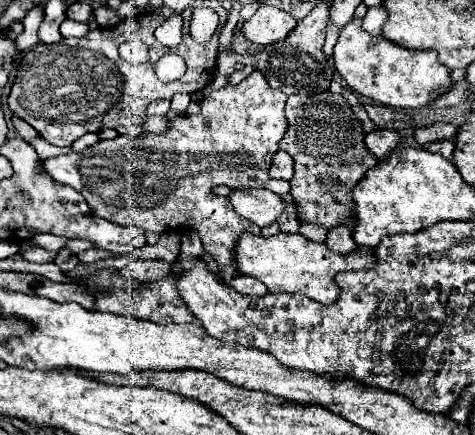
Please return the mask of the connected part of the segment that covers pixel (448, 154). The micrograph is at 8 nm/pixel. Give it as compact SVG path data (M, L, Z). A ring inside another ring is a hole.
M446 139L446 141L434 141L424 145L424 149L428 149L430 153L438 153L442 157L446 157L448 161L452 161L452 151L454 151L454 141Z

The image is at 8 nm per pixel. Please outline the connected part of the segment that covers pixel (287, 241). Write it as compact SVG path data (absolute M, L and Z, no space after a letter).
M244 233L234 247L236 269L242 275L260 279L270 293L302 293L318 303L330 305L338 293L332 277L340 271L358 271L370 269L376 265L374 255L367 251L356 250L347 255L332 253L324 243L312 243L300 233L278 233L272 237Z

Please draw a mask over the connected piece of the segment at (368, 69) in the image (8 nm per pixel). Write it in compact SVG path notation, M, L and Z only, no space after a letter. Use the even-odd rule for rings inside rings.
M352 19L342 27L334 45L334 63L350 89L374 99L376 103L400 109L424 107L448 93L454 85L450 69L438 61L436 51L410 51L382 36L372 37L362 29L362 19Z

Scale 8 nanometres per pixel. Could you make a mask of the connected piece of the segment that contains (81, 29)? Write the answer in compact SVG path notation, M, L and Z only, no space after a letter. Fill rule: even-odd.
M66 19L62 23L62 35L64 37L84 37L86 33L88 33L88 23L72 21L72 19Z

